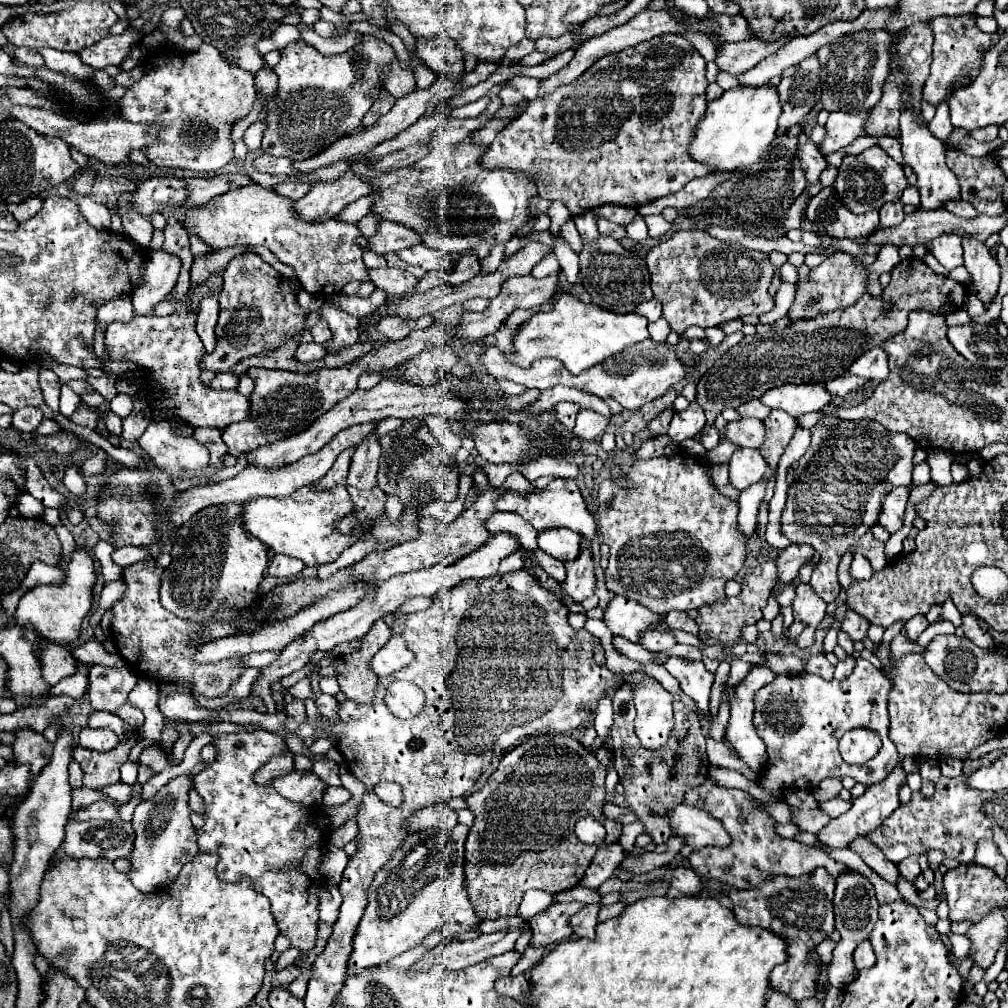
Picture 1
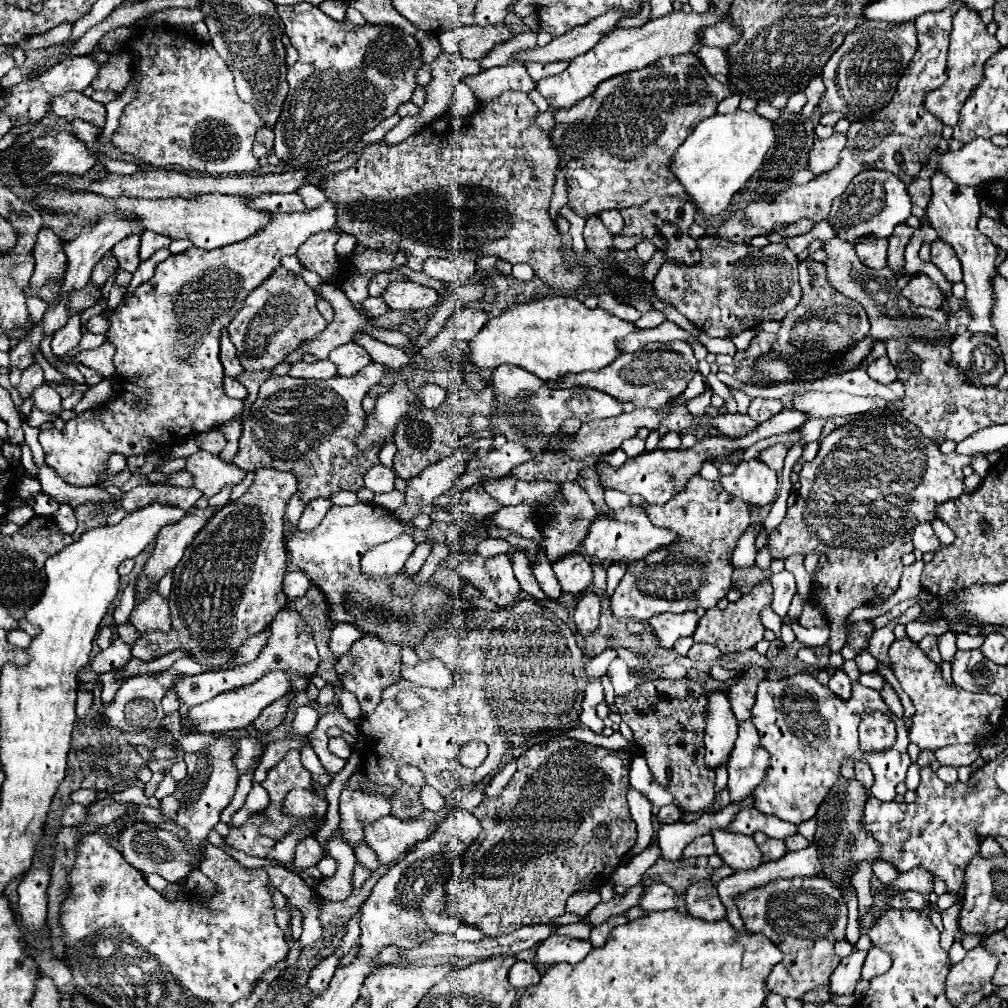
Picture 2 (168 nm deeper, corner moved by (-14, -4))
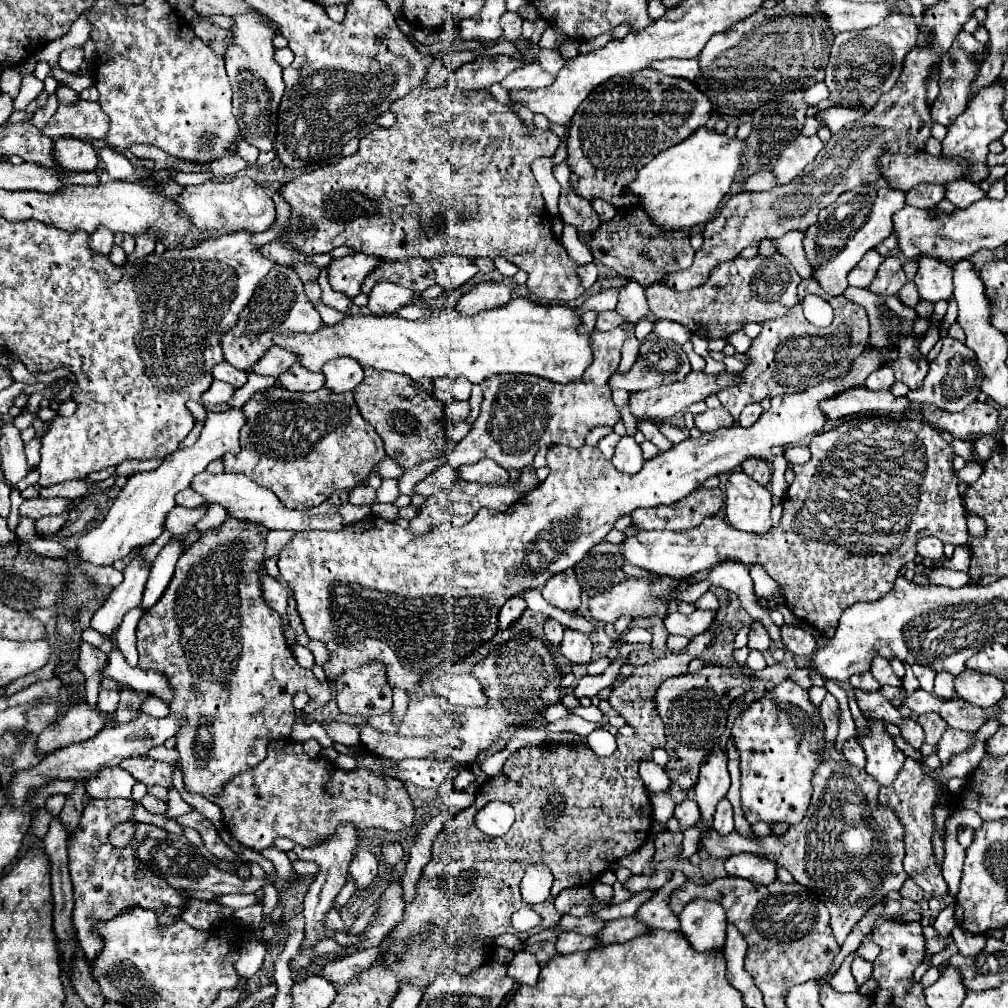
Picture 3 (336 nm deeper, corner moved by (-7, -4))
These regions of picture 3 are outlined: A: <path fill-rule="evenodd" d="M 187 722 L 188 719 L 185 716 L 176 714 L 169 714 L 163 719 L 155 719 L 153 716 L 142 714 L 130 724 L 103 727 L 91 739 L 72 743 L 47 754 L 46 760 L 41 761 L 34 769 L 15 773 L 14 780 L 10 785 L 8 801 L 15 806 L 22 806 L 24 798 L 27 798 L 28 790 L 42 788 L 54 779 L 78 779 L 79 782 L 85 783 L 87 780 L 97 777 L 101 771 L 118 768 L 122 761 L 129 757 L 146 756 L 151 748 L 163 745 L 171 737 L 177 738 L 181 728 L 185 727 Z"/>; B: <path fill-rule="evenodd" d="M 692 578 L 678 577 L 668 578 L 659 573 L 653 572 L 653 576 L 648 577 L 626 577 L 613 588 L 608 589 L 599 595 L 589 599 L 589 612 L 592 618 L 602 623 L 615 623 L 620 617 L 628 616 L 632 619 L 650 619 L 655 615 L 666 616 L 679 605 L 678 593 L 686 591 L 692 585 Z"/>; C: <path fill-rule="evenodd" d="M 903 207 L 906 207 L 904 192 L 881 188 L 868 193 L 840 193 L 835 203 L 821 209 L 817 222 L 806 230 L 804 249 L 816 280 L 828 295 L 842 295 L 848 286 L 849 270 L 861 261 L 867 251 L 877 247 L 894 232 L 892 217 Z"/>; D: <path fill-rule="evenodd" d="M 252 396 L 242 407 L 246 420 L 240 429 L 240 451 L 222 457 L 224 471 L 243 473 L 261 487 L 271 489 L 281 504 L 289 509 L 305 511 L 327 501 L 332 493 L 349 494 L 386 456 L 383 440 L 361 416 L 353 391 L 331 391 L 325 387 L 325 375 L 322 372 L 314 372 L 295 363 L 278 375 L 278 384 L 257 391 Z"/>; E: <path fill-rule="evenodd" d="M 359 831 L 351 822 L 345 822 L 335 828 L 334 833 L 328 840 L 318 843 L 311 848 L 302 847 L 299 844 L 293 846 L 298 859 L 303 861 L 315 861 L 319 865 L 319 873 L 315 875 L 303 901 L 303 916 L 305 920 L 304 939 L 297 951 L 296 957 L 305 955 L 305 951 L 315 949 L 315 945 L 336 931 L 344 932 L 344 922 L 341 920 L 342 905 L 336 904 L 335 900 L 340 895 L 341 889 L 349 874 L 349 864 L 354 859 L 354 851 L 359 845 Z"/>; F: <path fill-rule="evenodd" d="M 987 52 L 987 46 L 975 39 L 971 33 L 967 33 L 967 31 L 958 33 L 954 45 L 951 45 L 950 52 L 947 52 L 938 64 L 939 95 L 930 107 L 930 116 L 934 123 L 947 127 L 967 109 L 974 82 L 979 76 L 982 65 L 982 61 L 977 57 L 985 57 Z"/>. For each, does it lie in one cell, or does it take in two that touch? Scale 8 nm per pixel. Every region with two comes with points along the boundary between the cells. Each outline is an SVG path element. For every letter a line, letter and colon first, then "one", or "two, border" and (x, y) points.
A: one
B: one
C: one
D: two, border (278, 384), (298, 391), (312, 391), (324, 386)
E: two, border (334, 904), (326, 913), (324, 922), (335, 931)
F: one

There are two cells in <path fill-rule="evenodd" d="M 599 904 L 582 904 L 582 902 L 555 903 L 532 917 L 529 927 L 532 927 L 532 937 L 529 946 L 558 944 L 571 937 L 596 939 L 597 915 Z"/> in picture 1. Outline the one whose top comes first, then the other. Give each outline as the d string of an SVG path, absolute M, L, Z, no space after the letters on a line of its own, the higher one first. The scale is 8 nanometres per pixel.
M582 902L555 903L532 917L529 927L532 927L532 937L529 946L540 945L546 948L548 945L558 944L560 941L573 937L569 920L571 915L575 915L584 907Z
M584 904L581 911L571 915L569 926L572 928L573 937L596 939L597 915L601 907L599 904Z

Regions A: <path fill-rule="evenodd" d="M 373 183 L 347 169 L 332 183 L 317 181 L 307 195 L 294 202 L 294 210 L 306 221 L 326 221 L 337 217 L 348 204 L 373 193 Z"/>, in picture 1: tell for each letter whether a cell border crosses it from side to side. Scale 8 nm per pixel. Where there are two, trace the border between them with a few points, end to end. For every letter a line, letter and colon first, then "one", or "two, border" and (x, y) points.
A: one

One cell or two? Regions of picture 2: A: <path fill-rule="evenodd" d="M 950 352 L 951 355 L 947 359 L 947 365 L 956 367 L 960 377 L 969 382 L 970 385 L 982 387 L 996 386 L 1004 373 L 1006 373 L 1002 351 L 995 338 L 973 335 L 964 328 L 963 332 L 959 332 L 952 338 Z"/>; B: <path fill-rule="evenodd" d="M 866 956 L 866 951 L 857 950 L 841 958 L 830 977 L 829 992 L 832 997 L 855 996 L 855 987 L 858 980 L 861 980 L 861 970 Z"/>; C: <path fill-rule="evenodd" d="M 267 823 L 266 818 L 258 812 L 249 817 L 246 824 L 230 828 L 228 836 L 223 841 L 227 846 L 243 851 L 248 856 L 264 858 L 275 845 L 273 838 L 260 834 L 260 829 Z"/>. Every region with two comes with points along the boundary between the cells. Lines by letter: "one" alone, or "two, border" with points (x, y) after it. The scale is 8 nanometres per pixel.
A: one
B: one
C: one

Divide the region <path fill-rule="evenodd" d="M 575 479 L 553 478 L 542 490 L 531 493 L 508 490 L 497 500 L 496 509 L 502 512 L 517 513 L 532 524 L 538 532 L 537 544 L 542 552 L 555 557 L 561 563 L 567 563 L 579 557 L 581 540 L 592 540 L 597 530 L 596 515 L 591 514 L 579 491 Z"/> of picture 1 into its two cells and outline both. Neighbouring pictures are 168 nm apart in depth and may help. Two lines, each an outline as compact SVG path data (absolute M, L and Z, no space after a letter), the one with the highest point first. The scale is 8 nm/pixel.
M553 478L542 490L531 493L508 490L497 500L496 509L502 512L517 513L525 521L532 524L537 532L548 528L567 528L580 534L587 540L592 540L597 530L596 515L591 514L585 504L584 496L579 491L575 479Z
M548 528L538 532L537 544L542 552L555 557L561 563L567 563L579 557L583 536L567 528Z

